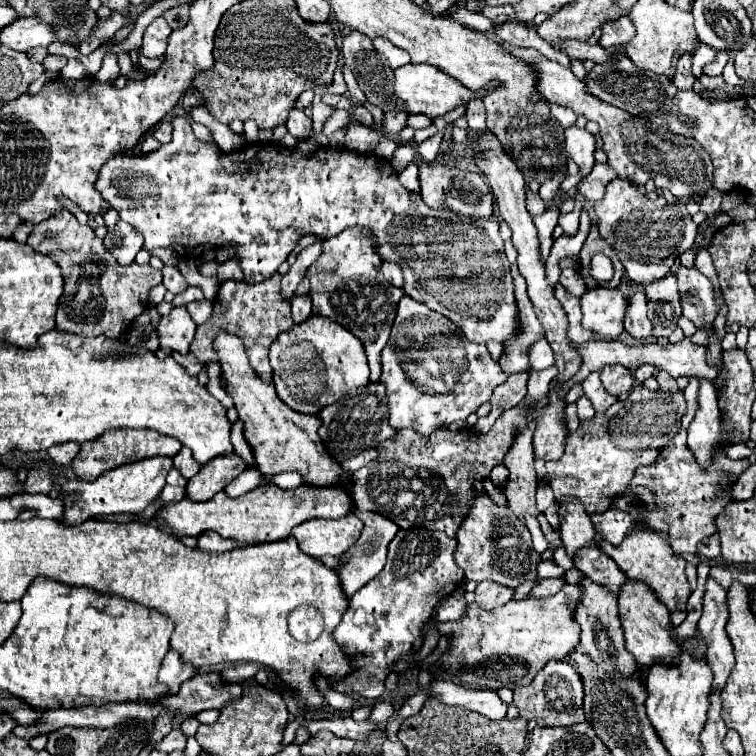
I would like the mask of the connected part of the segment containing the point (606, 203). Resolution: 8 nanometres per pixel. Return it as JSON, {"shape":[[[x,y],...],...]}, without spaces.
{"shape":[[[621,178],[609,182],[605,198],[595,202],[595,214],[599,218],[601,238],[613,246],[627,276],[637,284],[665,278],[677,258],[693,246],[697,234],[697,224],[693,230],[693,220],[687,212],[685,200],[667,202],[665,196],[649,200],[633,186],[633,182]]]}

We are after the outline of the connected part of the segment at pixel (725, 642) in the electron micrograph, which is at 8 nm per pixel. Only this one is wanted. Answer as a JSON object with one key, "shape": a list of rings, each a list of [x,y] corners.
{"shape":[[[707,580],[705,594],[703,594],[703,616],[699,620],[699,632],[707,644],[707,664],[711,666],[715,680],[713,690],[721,692],[733,666],[733,646],[727,638],[727,592],[713,580]]]}

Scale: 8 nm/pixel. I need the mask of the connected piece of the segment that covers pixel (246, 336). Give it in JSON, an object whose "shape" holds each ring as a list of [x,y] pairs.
{"shape":[[[273,274],[269,280],[261,282],[261,284],[247,284],[247,282],[235,282],[235,280],[229,280],[229,282],[223,282],[219,286],[219,292],[217,292],[217,298],[215,298],[215,304],[213,304],[213,314],[211,318],[197,326],[197,334],[195,334],[195,340],[191,344],[191,352],[201,360],[201,362],[217,362],[217,356],[215,352],[211,350],[211,342],[213,338],[219,334],[219,332],[229,332],[229,334],[235,334],[243,340],[245,344],[245,350],[247,350],[247,356],[251,360],[251,368],[259,374],[259,378],[263,382],[271,382],[271,376],[273,376],[273,370],[269,366],[269,358],[267,358],[267,350],[273,342],[273,338],[283,332],[283,330],[289,330],[293,326],[293,318],[291,318],[291,306],[289,302],[285,302],[281,296],[279,296],[279,282],[281,282],[281,276],[279,274]]]}

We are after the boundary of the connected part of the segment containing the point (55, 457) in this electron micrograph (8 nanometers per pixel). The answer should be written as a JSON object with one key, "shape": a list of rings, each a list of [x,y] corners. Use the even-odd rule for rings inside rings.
{"shape":[[[67,442],[67,444],[59,444],[59,446],[51,446],[49,456],[55,464],[69,466],[71,460],[77,456],[77,452],[79,452],[79,444],[77,442]]]}

